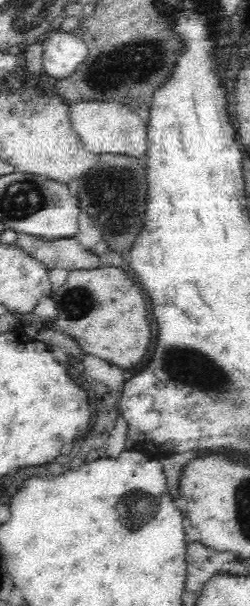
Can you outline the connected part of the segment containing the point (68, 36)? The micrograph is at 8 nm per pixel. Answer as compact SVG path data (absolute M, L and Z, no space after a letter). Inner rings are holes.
M52 31L44 37L42 66L53 78L68 78L88 58L88 45L78 31Z

